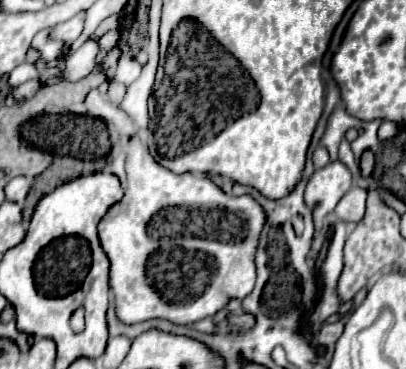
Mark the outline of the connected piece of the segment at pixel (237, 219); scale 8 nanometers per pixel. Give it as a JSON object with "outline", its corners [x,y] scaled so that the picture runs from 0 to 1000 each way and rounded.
{"outline":[[[325,374],[320,385],[320,412],[310,428],[310,472],[315,472],[315,504],[310,520],[300,531],[300,542],[291,542],[291,553],[276,553],[271,569],[261,575],[261,585],[246,596],[241,607],[241,634],[246,634],[246,656],[256,667],[256,683],[266,688],[271,705],[271,743],[266,743],[266,770],[271,786],[281,797],[281,818],[286,818],[286,856],[296,873],[305,878],[340,878],[355,867],[374,867],[374,862],[404,862],[419,867],[429,878],[478,878],[488,867],[502,867],[512,856],[527,856],[537,840],[547,840],[567,808],[606,808],[631,764],[631,721],[626,721],[626,683],[631,683],[631,661],[635,661],[635,640],[640,623],[650,612],[650,569],[640,564],[640,553],[621,537],[621,531],[562,531],[552,526],[517,482],[493,477],[493,472],[473,472],[473,466],[453,466],[453,472],[429,472],[414,455],[399,455],[360,407],[355,390],[345,390],[340,374]]]}

